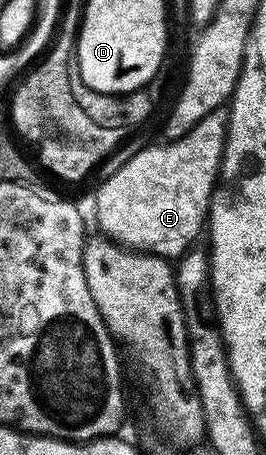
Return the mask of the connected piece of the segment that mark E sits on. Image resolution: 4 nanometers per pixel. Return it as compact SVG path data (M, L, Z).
M217 107L210 111L201 119L193 129L186 135L175 139L165 140L165 145L148 145L145 149L140 149L125 165L120 165L104 182L100 185L100 190L96 193L96 221L100 224L99 232L119 245L125 245L127 249L138 249L141 253L152 253L155 257L166 257L169 259L179 259L189 252L197 244L196 236L203 234L206 229L208 219L208 209L212 205L212 193L216 189L216 182L220 179L220 168L224 158L224 148L228 138L228 110L224 107Z

